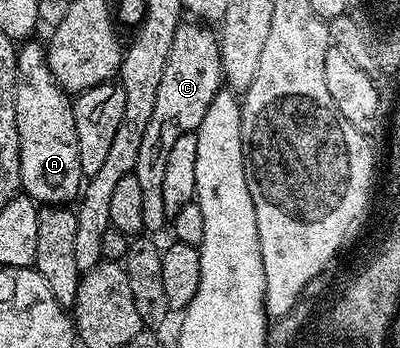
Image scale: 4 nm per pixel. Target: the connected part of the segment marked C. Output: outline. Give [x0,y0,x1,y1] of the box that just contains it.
[136,19,224,235]

